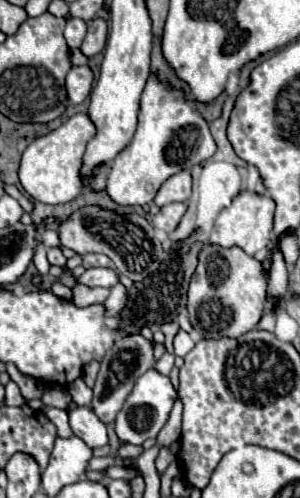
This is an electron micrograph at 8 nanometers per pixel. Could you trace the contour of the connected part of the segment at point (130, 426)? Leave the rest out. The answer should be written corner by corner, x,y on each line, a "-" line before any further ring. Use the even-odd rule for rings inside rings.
150,368
144,376
140,376
136,380
134,390
130,392
130,396
126,398
122,410
116,416
116,434
118,434
118,438
122,442
128,442
128,444
142,444
148,438
156,438
160,428
166,424
176,398
178,398
178,392
174,390
168,376
162,376
154,368

